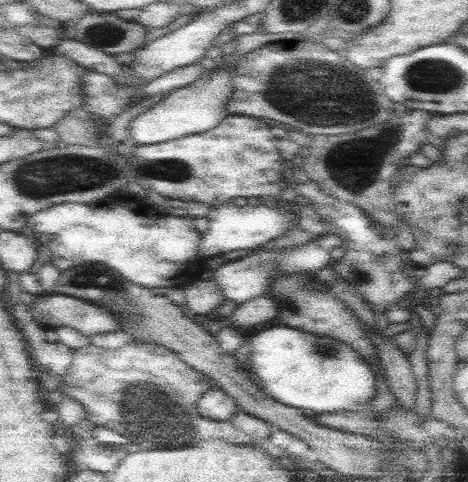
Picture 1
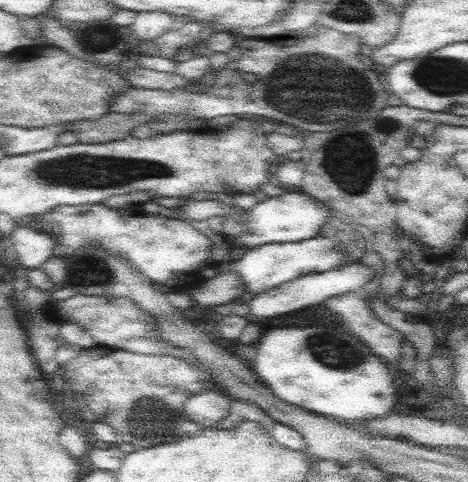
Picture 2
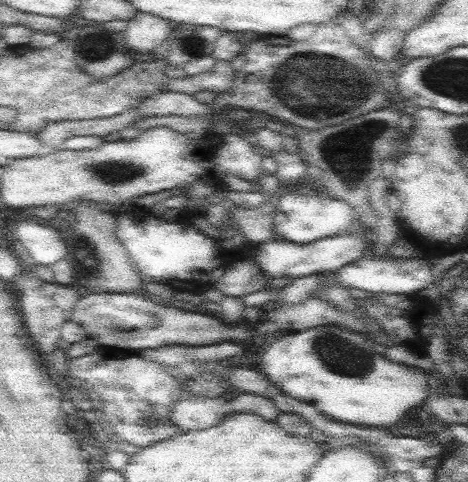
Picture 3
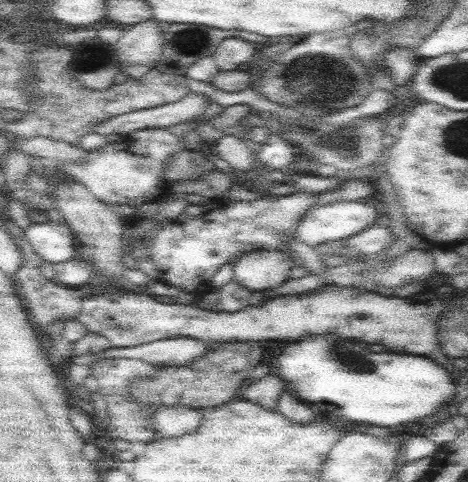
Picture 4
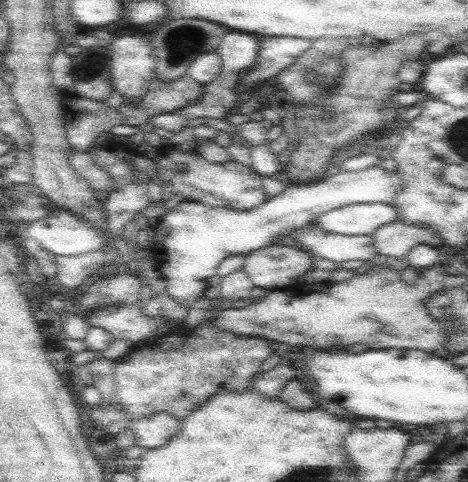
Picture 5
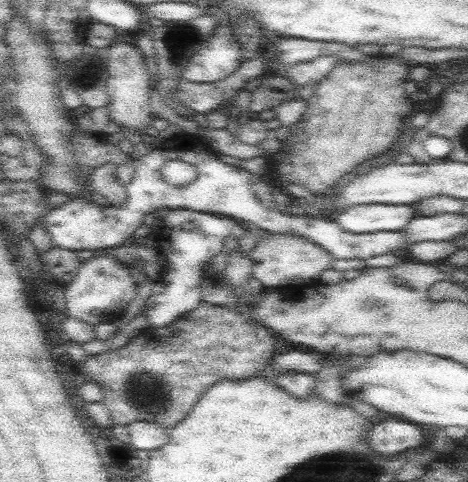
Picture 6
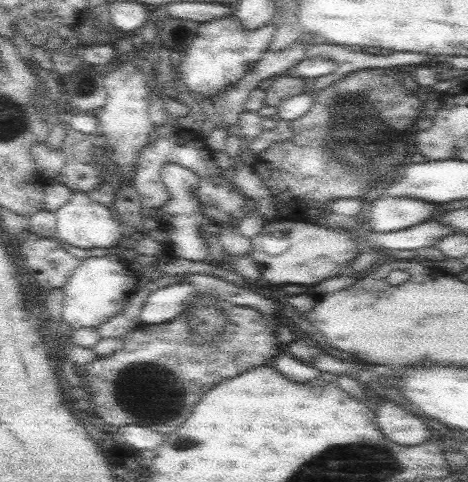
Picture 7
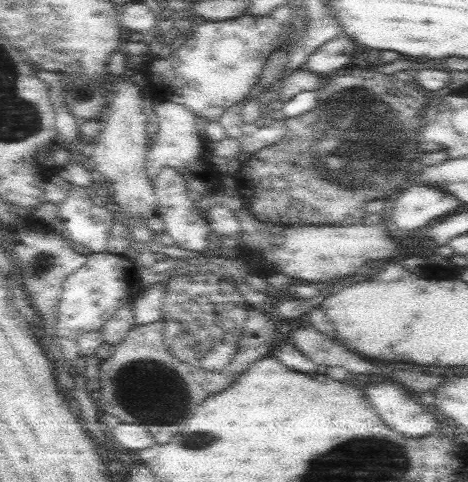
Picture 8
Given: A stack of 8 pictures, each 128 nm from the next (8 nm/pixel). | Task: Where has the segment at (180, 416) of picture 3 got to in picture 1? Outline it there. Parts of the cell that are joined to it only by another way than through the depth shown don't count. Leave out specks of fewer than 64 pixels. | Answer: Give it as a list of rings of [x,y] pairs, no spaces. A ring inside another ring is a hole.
[[[209,389],[196,404],[198,413],[215,421],[230,420],[240,411],[236,400],[232,399],[224,390]]]

